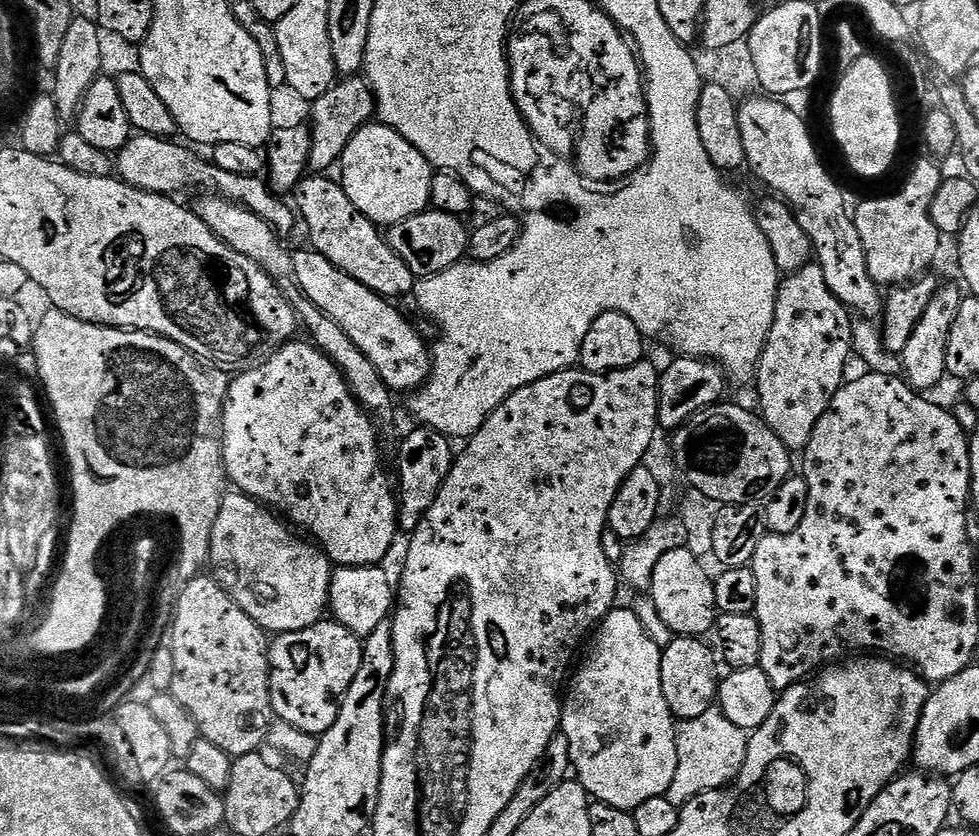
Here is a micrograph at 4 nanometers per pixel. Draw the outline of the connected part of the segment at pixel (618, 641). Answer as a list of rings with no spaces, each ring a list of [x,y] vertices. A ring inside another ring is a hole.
[[[617,606],[609,612],[608,617],[595,629],[594,639],[591,641],[591,644],[592,649],[589,650],[588,657],[581,662],[580,669],[578,669],[578,664],[575,671],[571,673],[570,683],[567,685],[567,688],[569,687],[568,692],[566,688],[566,695],[562,700],[560,727],[566,742],[570,742],[571,771],[574,773],[575,779],[579,780],[581,786],[587,790],[589,797],[593,801],[602,804],[631,810],[642,806],[642,802],[647,802],[649,798],[667,796],[670,790],[670,782],[674,782],[674,770],[678,770],[678,746],[676,745],[676,729],[678,724],[672,715],[670,706],[666,706],[666,694],[662,694],[662,658],[660,657],[662,649],[656,645],[654,638],[650,638],[646,634],[646,630],[639,618],[636,617],[635,611],[631,607],[623,608],[623,606]]]

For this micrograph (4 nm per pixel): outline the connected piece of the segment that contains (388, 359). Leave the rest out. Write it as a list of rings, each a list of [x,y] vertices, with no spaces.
[[[297,251],[292,257],[296,284],[304,296],[346,332],[350,341],[374,364],[393,393],[412,394],[423,388],[432,375],[432,356],[419,330],[396,309],[393,301],[385,300],[374,290],[362,286],[362,282],[337,270],[322,253],[307,251]]]

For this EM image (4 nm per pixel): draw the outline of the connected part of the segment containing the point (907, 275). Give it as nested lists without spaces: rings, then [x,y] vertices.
[[[925,159],[913,166],[908,185],[901,192],[880,196],[877,200],[864,200],[854,208],[862,250],[866,250],[868,273],[878,285],[899,286],[920,279],[931,269],[928,267],[940,252],[942,233],[932,221],[932,203],[946,176],[940,173],[941,165],[935,159]]]

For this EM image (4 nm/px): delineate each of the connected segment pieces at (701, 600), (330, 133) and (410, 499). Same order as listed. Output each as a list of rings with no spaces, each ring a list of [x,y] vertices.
[[[687,546],[670,550],[658,559],[658,564],[654,567],[650,599],[662,622],[666,622],[666,626],[672,631],[673,637],[704,638],[707,637],[707,632],[709,635],[716,626],[718,613],[714,598],[715,589],[714,580],[700,564],[700,556]]]
[[[363,75],[349,76],[333,84],[332,89],[314,101],[311,108],[312,150],[308,163],[313,173],[324,174],[329,171],[327,168],[335,169],[339,165],[340,155],[346,150],[350,138],[373,119],[376,96]]]
[[[416,426],[400,444],[400,480],[398,476],[398,524],[405,533],[415,532],[424,520],[426,510],[442,490],[454,463],[453,441],[433,428]]]

